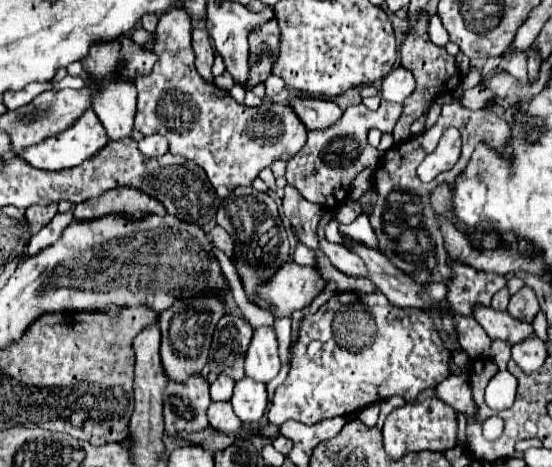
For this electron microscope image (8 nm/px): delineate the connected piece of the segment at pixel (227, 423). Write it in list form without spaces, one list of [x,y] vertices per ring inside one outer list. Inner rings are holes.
[[[211,403],[207,409],[207,419],[209,419],[209,425],[217,431],[223,431],[223,433],[241,431],[241,421],[235,417],[229,403]]]

